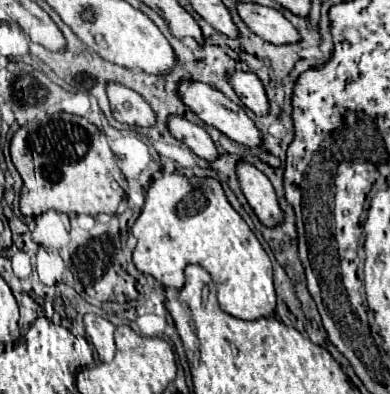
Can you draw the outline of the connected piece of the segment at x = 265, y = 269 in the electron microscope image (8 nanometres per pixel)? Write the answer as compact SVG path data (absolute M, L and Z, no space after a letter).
M172 172L156 180L150 190L142 214L138 216L132 232L138 240L134 250L134 264L140 272L154 276L164 286L182 288L184 286L184 268L188 264L198 264L212 276L218 288L218 302L224 312L242 320L258 320L274 316L276 294L272 284L272 262L264 248L260 246L254 232L242 220L242 216L230 206L226 194L218 180L214 178L186 178L180 172Z

